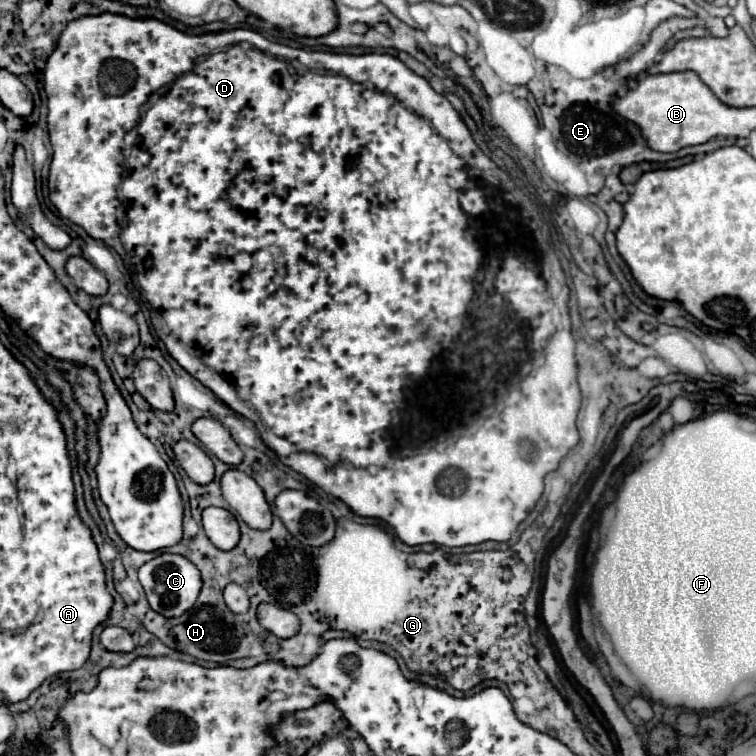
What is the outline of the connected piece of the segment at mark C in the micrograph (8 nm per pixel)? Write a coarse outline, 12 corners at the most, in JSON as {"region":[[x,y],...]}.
{"region":[[180,554],[142,564],[140,584],[166,618],[190,610],[200,570]]}

